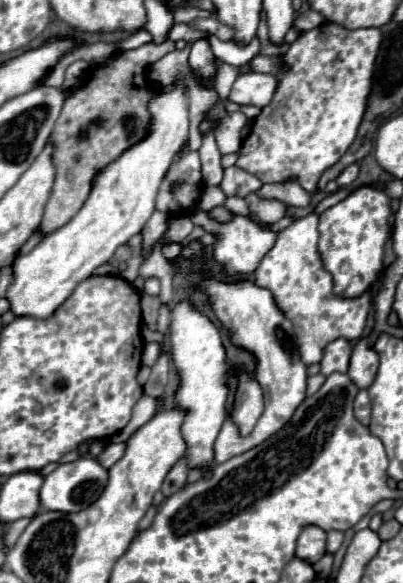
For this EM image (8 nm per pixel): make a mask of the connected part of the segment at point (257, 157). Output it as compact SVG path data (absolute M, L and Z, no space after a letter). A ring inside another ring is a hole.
M324 22L314 30L302 32L302 36L290 46L284 58L270 58L270 56L256 56L250 64L254 72L268 72L278 78L278 90L270 106L262 108L260 116L252 124L250 136L242 142L240 158L236 162L238 168L258 176L262 182L282 182L290 176L298 178L298 184L306 192L316 192L320 176L334 166L340 156L350 148L356 138L358 126L362 122L366 100L372 88L372 74L374 74L374 60L380 48L382 34L378 28L358 28L348 30L332 22ZM286 62L290 66L288 72L280 72L278 64Z

